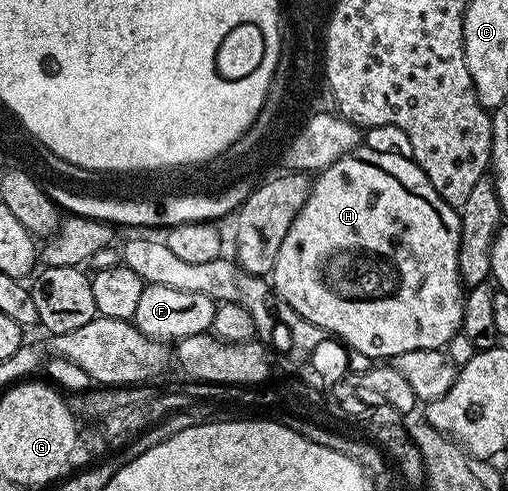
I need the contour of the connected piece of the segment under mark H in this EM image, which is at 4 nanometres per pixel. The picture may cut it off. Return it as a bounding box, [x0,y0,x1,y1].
[271,147,466,359]

